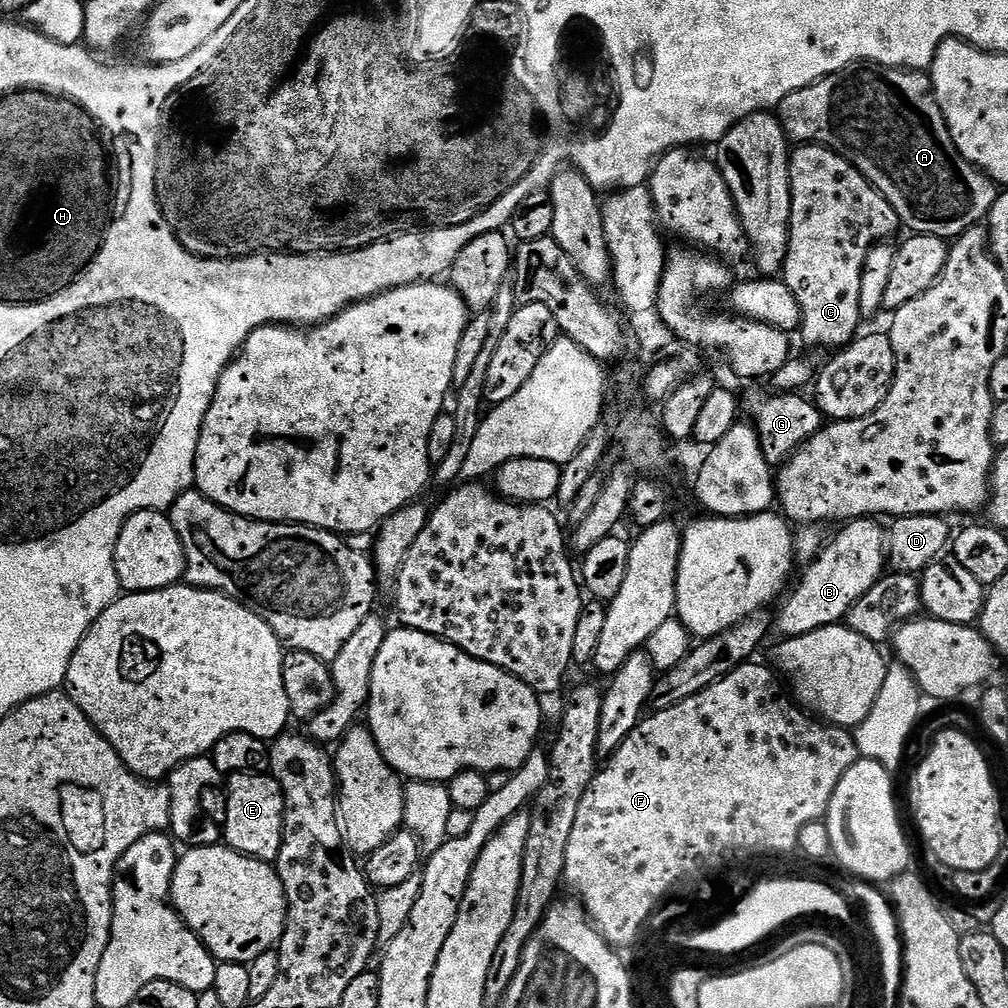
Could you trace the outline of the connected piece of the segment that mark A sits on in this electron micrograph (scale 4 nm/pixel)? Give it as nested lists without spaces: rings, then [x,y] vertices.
[[[861,62],[843,68],[802,90],[794,90],[778,105],[784,135],[793,145],[820,144],[856,167],[894,206],[901,225],[918,236],[937,236],[951,241],[987,217],[998,195],[998,186],[975,168],[954,146],[946,118],[932,92],[932,77],[924,70],[885,68]]]

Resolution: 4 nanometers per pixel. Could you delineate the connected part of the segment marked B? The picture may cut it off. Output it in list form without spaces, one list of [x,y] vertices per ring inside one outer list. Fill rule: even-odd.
[[[872,518],[850,520],[836,537],[825,543],[820,555],[803,569],[804,577],[792,592],[792,597],[780,608],[774,628],[784,638],[810,634],[819,628],[841,623],[850,606],[870,590],[886,572],[886,532]]]

